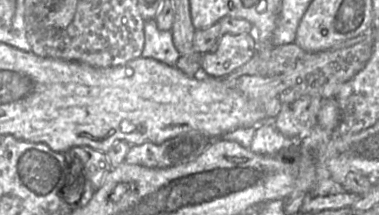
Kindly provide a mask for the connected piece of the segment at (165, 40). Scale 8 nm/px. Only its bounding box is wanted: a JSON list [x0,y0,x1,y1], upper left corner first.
[141,19,181,66]

